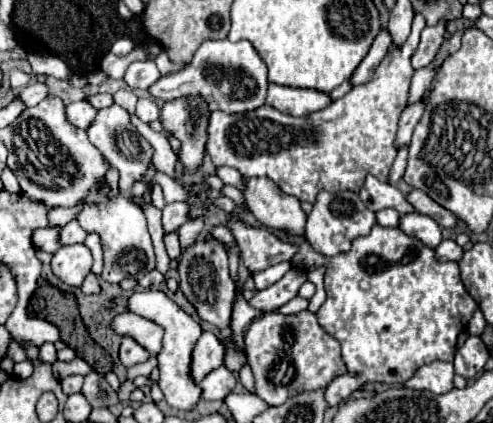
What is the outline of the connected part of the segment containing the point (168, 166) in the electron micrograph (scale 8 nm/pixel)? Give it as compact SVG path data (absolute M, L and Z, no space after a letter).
M131 116L131 122L135 124L137 132L141 136L145 136L147 142L153 146L153 162L155 162L157 170L175 178L175 162L177 162L177 156L173 154L169 142L159 132L151 130L145 122L141 122L137 116Z

